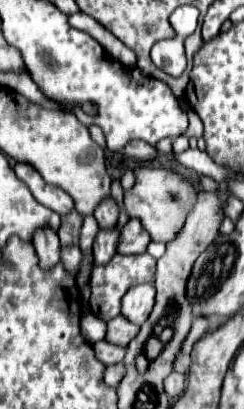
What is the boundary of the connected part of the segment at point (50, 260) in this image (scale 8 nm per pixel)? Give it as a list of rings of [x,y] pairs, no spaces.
[[[52,227],[36,229],[32,237],[32,245],[36,249],[42,269],[50,269],[56,261],[60,261],[60,241]]]

